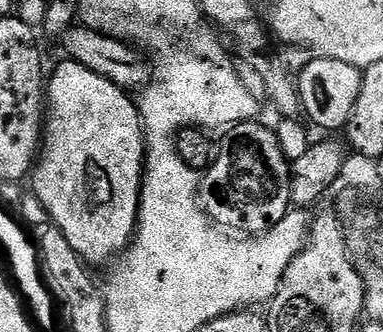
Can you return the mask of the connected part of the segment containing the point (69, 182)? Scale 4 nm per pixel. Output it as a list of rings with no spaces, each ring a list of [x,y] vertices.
[[[60,60],[52,72],[50,69],[45,84],[45,127],[30,177],[35,187],[33,194],[84,264],[110,265],[126,253],[139,223],[139,192],[143,189],[143,165],[147,155],[143,120],[136,101],[130,100],[121,86],[109,82],[109,78],[101,78],[101,74],[93,74],[93,70],[81,66],[81,62]]]

